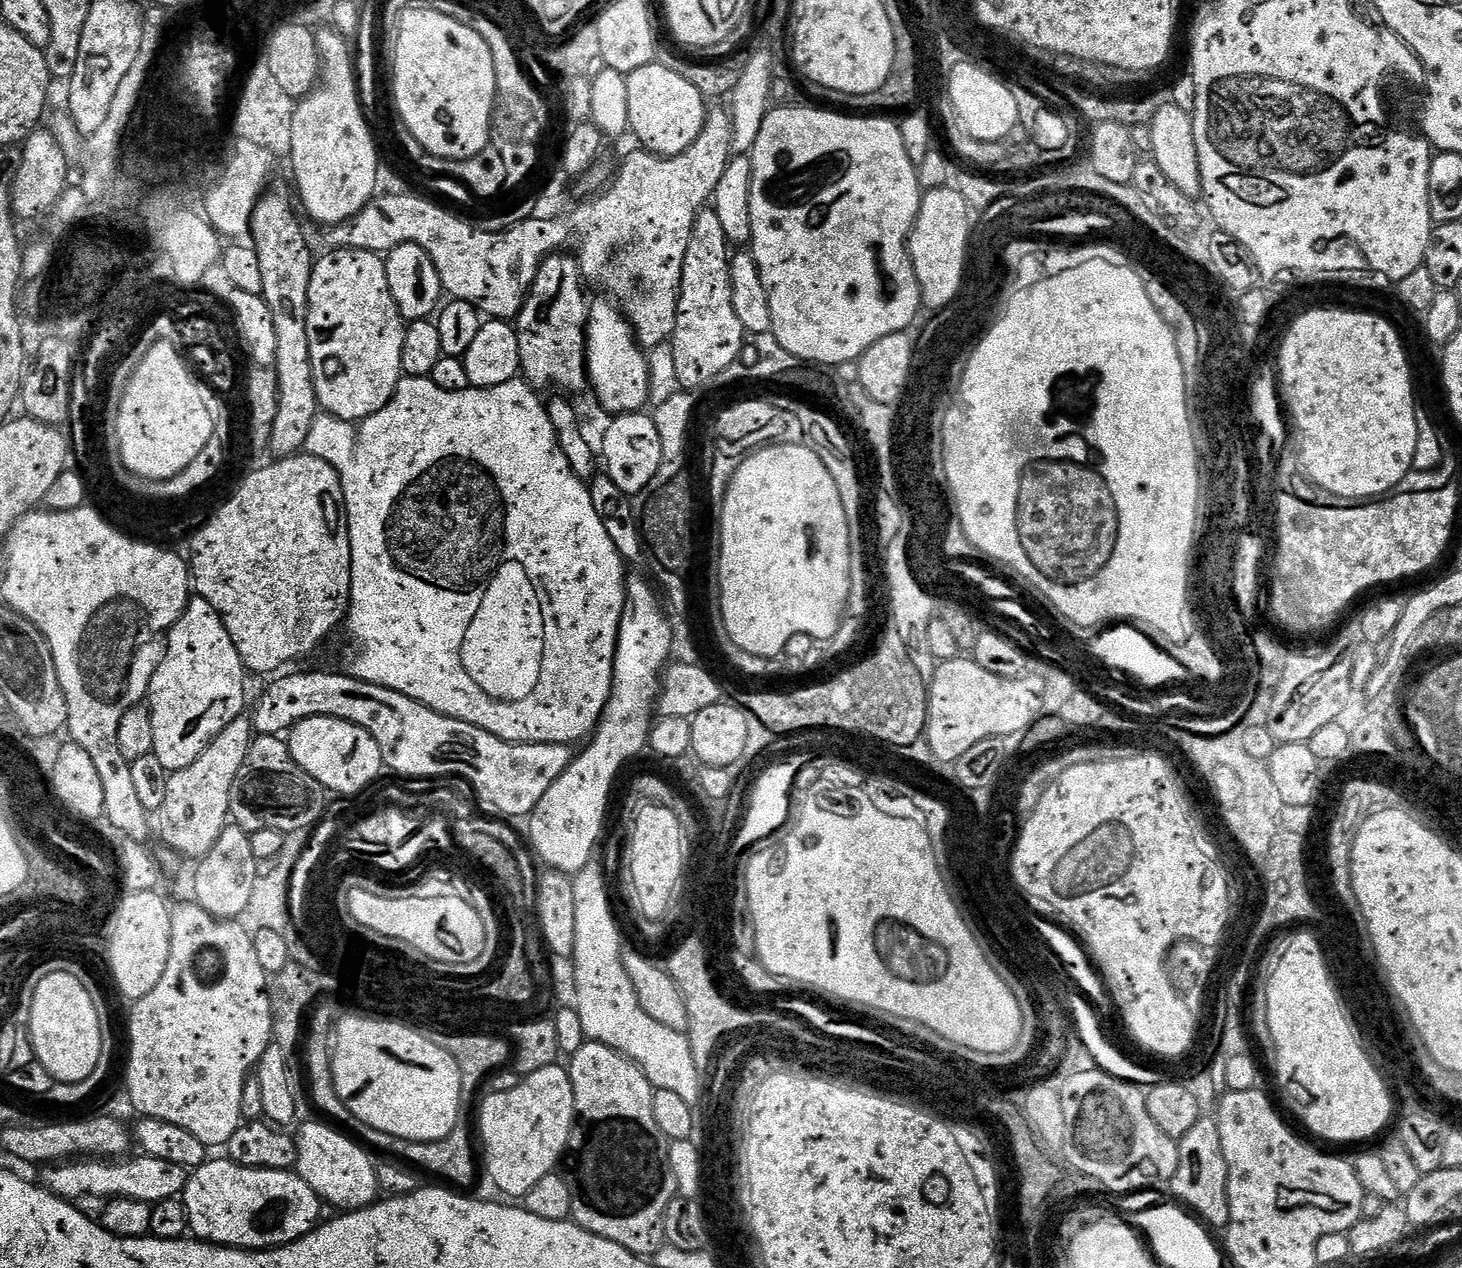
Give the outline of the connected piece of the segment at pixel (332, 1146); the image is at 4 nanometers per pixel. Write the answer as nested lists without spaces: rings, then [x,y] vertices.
[[[311,1120],[304,1122],[309,1122],[309,1124],[301,1123],[295,1129],[297,1130],[296,1152],[294,1148],[296,1175],[308,1183],[310,1190],[318,1193],[325,1205],[333,1204],[336,1210],[355,1210],[376,1203],[378,1199],[376,1164],[367,1156],[369,1153],[351,1135],[345,1134],[339,1127],[328,1122],[319,1124],[318,1121]]]

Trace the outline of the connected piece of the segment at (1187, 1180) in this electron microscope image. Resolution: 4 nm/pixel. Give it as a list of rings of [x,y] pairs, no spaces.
[[[1202,1118],[1178,1141],[1180,1161],[1178,1170],[1170,1182],[1170,1189],[1181,1205],[1187,1206],[1205,1225],[1213,1229],[1227,1229],[1230,1218],[1228,1205],[1228,1171],[1222,1154],[1222,1142],[1218,1138],[1215,1119]]]

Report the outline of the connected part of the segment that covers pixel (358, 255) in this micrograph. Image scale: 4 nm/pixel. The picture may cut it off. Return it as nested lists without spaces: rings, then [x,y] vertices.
[[[337,247],[335,251],[326,253],[321,260],[319,257],[312,266],[306,322],[310,338],[310,366],[314,370],[314,390],[321,409],[339,420],[359,422],[370,418],[392,401],[392,395],[402,379],[406,322],[400,317],[394,294],[390,294],[385,257],[357,248]]]

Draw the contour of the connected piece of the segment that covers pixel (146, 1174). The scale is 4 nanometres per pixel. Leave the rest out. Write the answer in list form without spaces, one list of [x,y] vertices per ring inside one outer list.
[[[137,1155],[137,1160],[121,1159],[109,1162],[104,1158],[80,1158],[75,1162],[60,1162],[49,1167],[42,1179],[43,1187],[63,1196],[65,1200],[79,1201],[79,1196],[104,1196],[115,1198],[125,1196],[140,1200],[143,1204],[157,1204],[160,1200],[179,1197],[186,1183],[186,1169],[177,1164],[166,1162],[162,1158]]]

